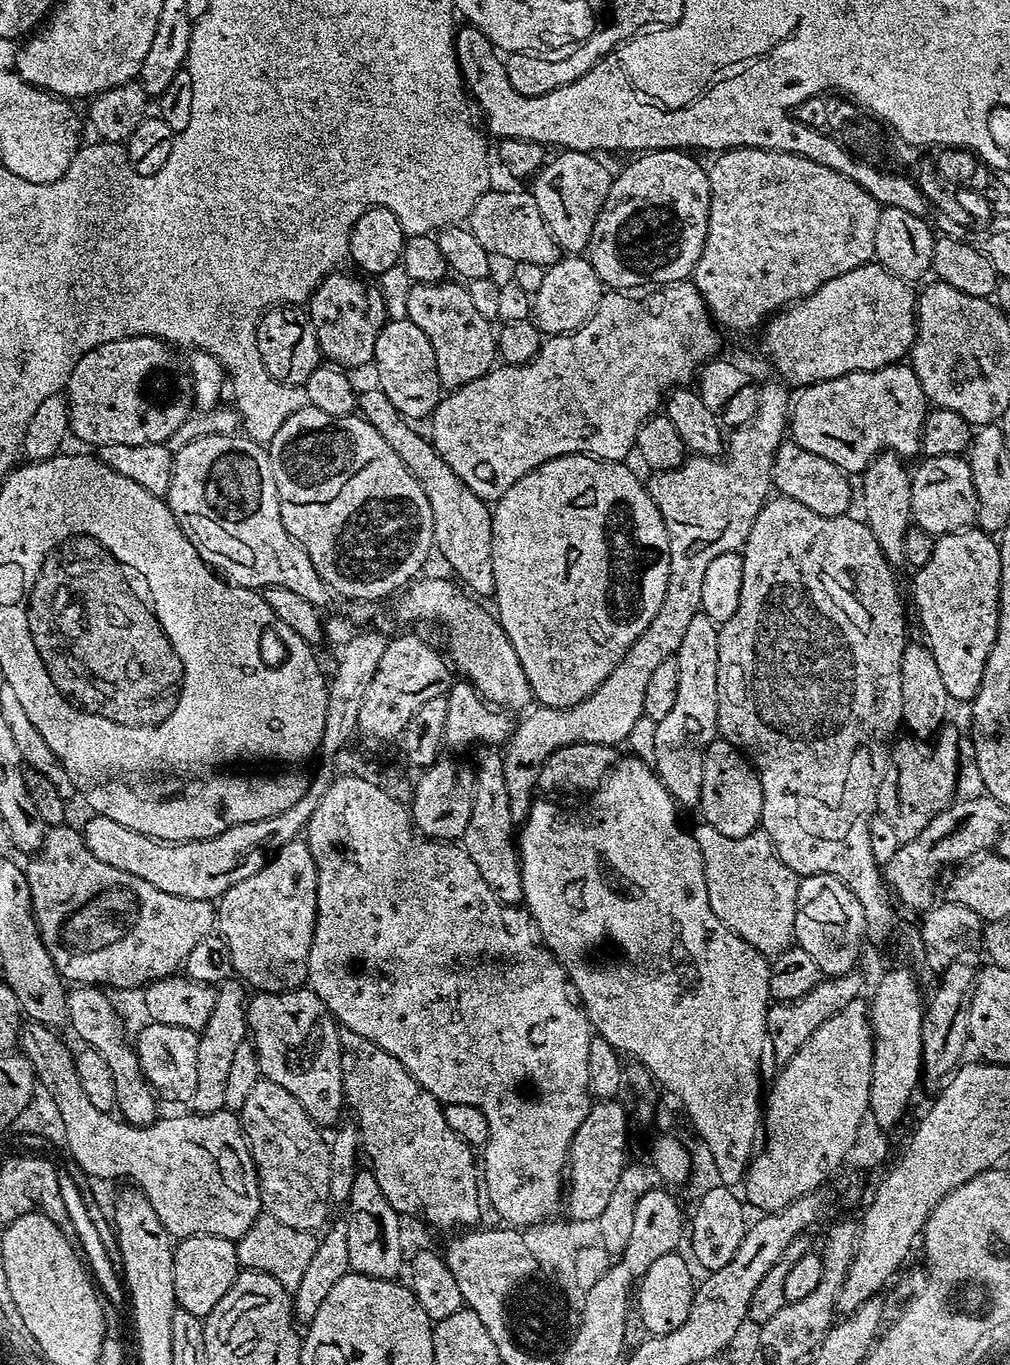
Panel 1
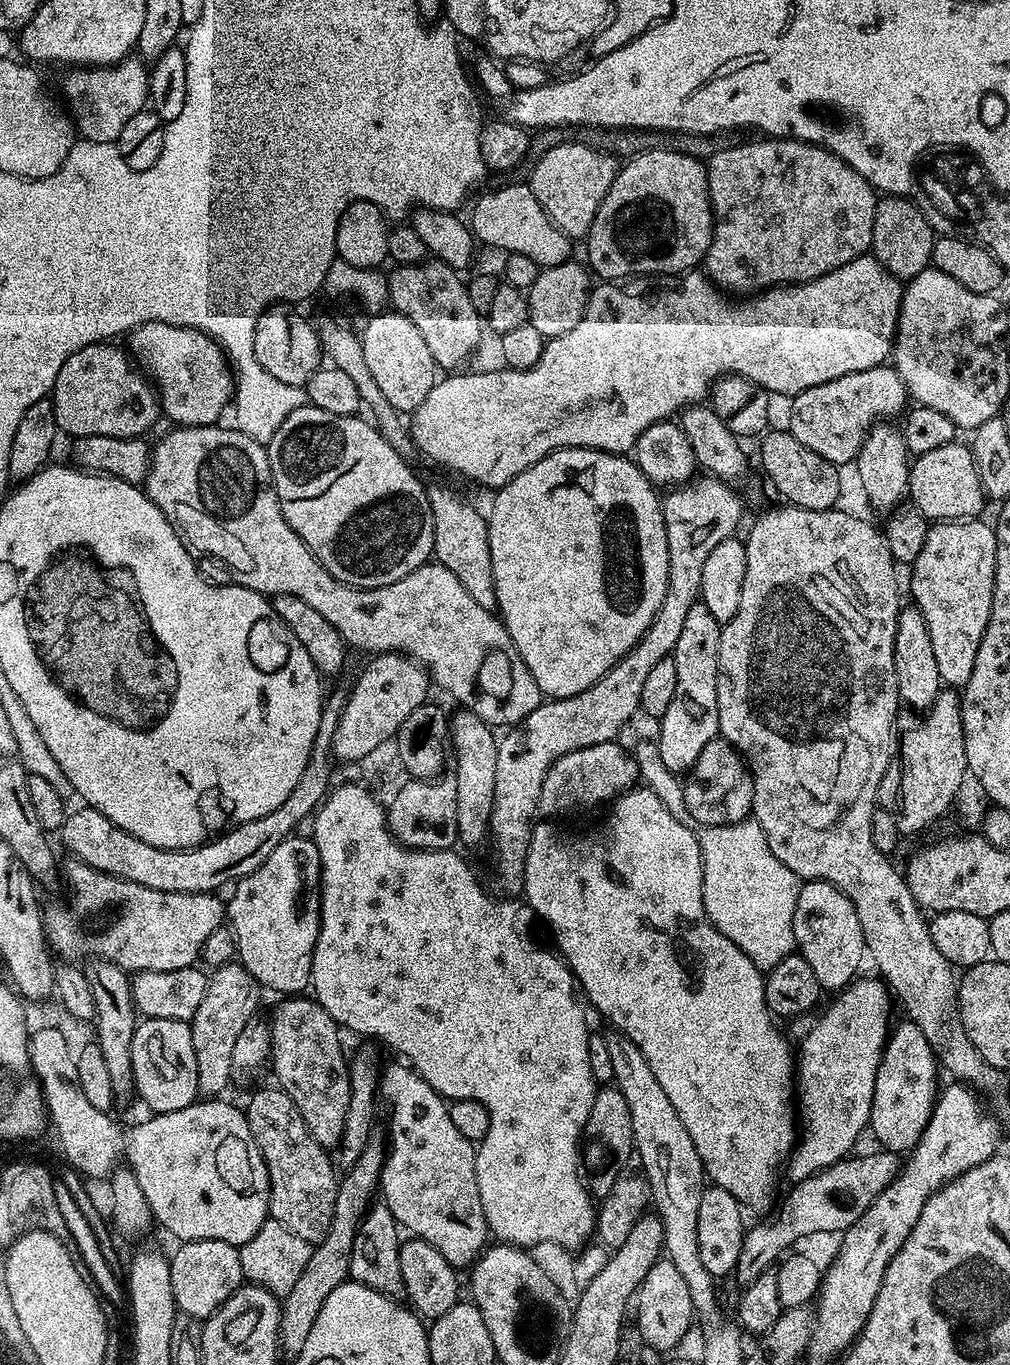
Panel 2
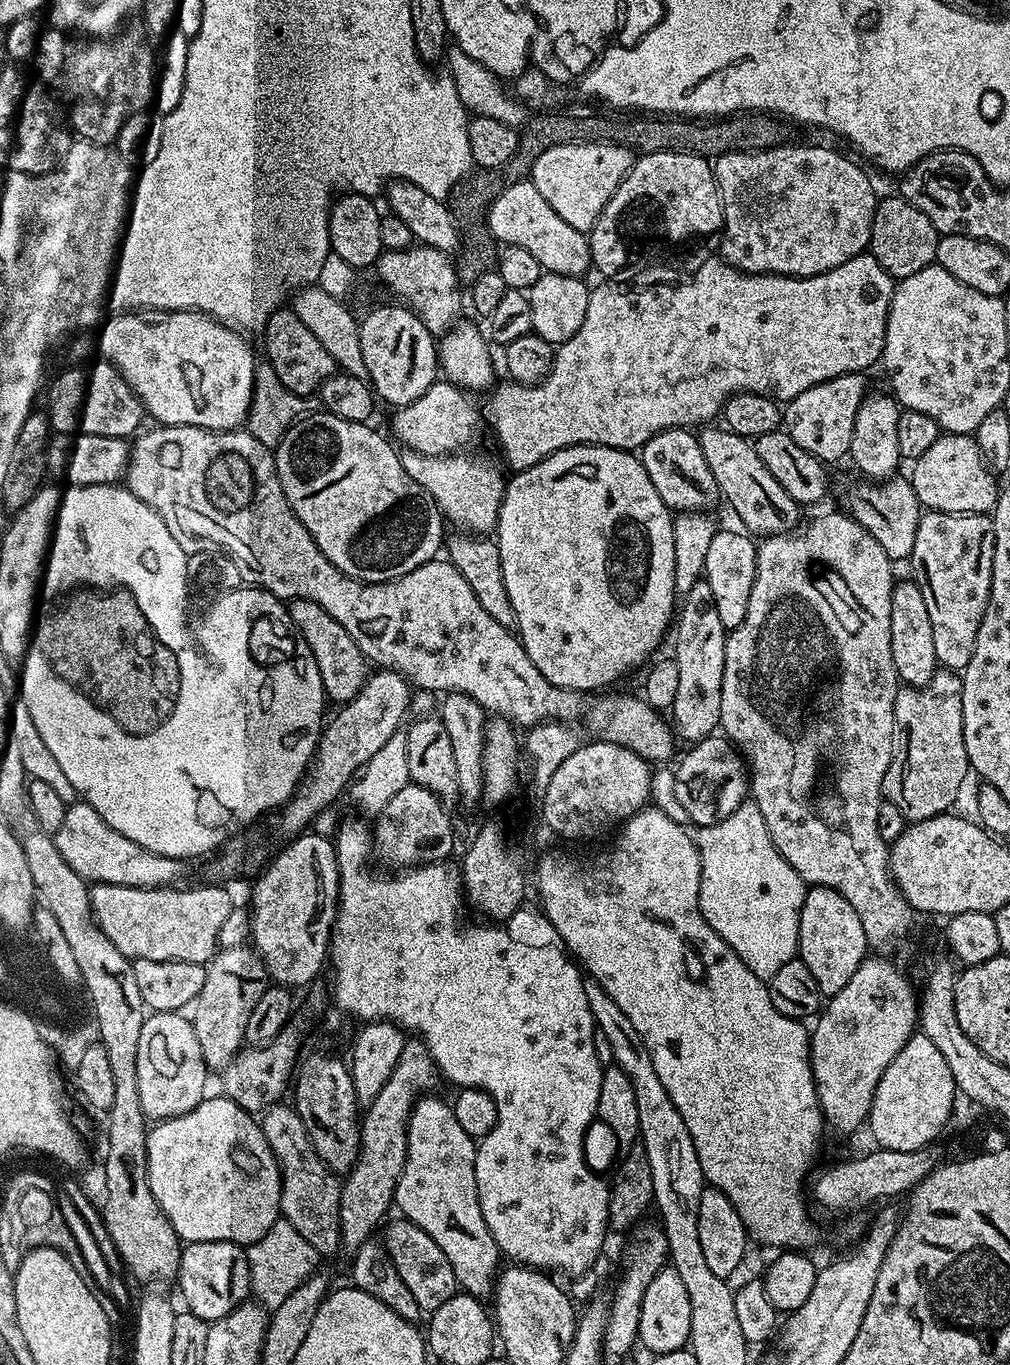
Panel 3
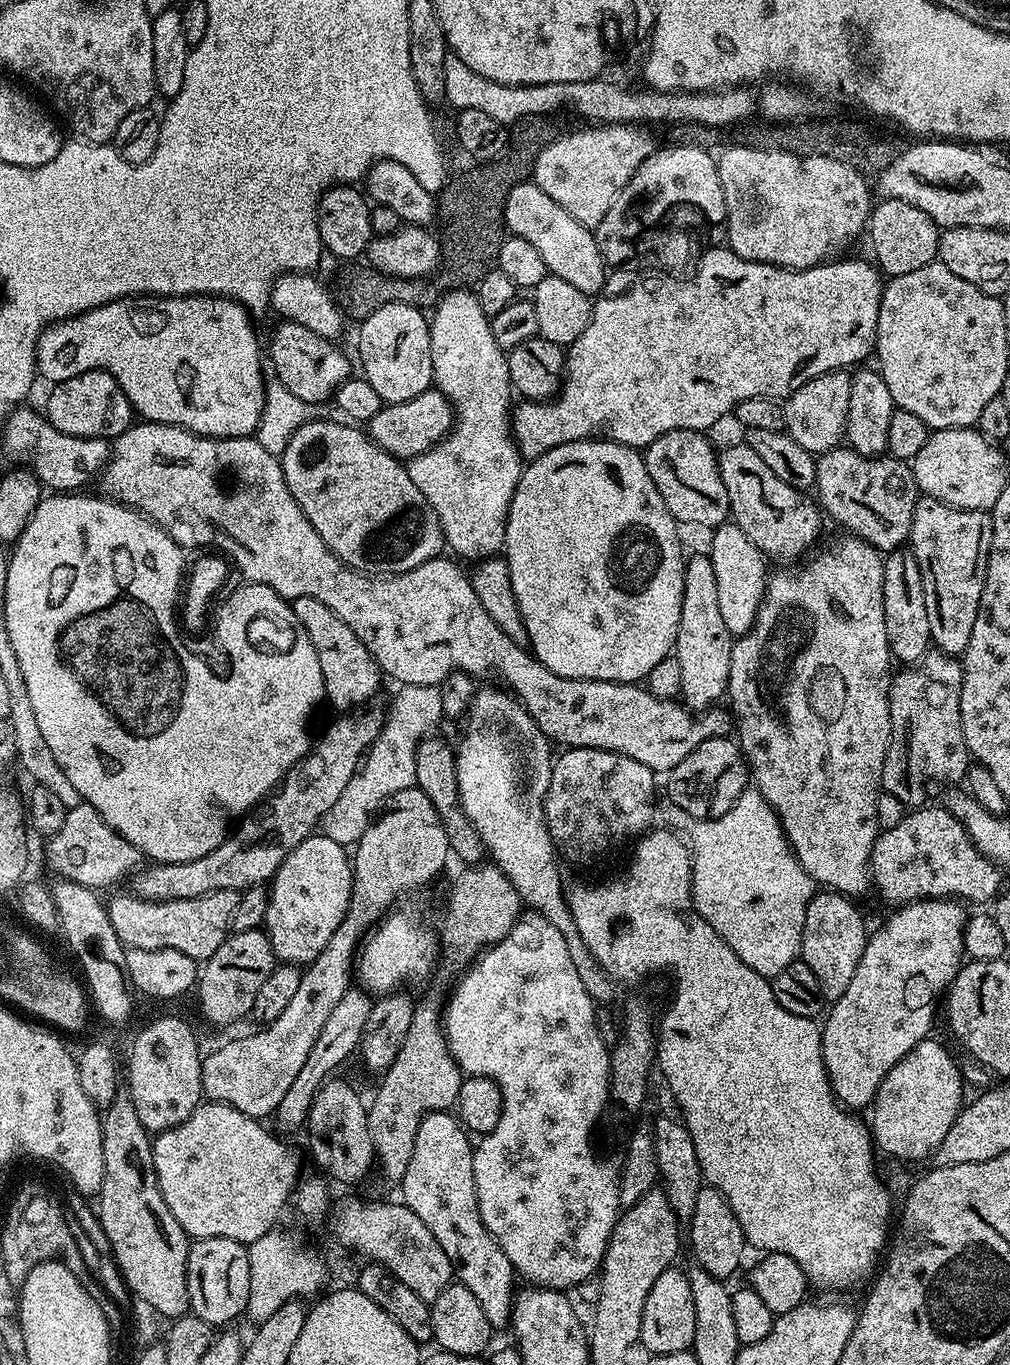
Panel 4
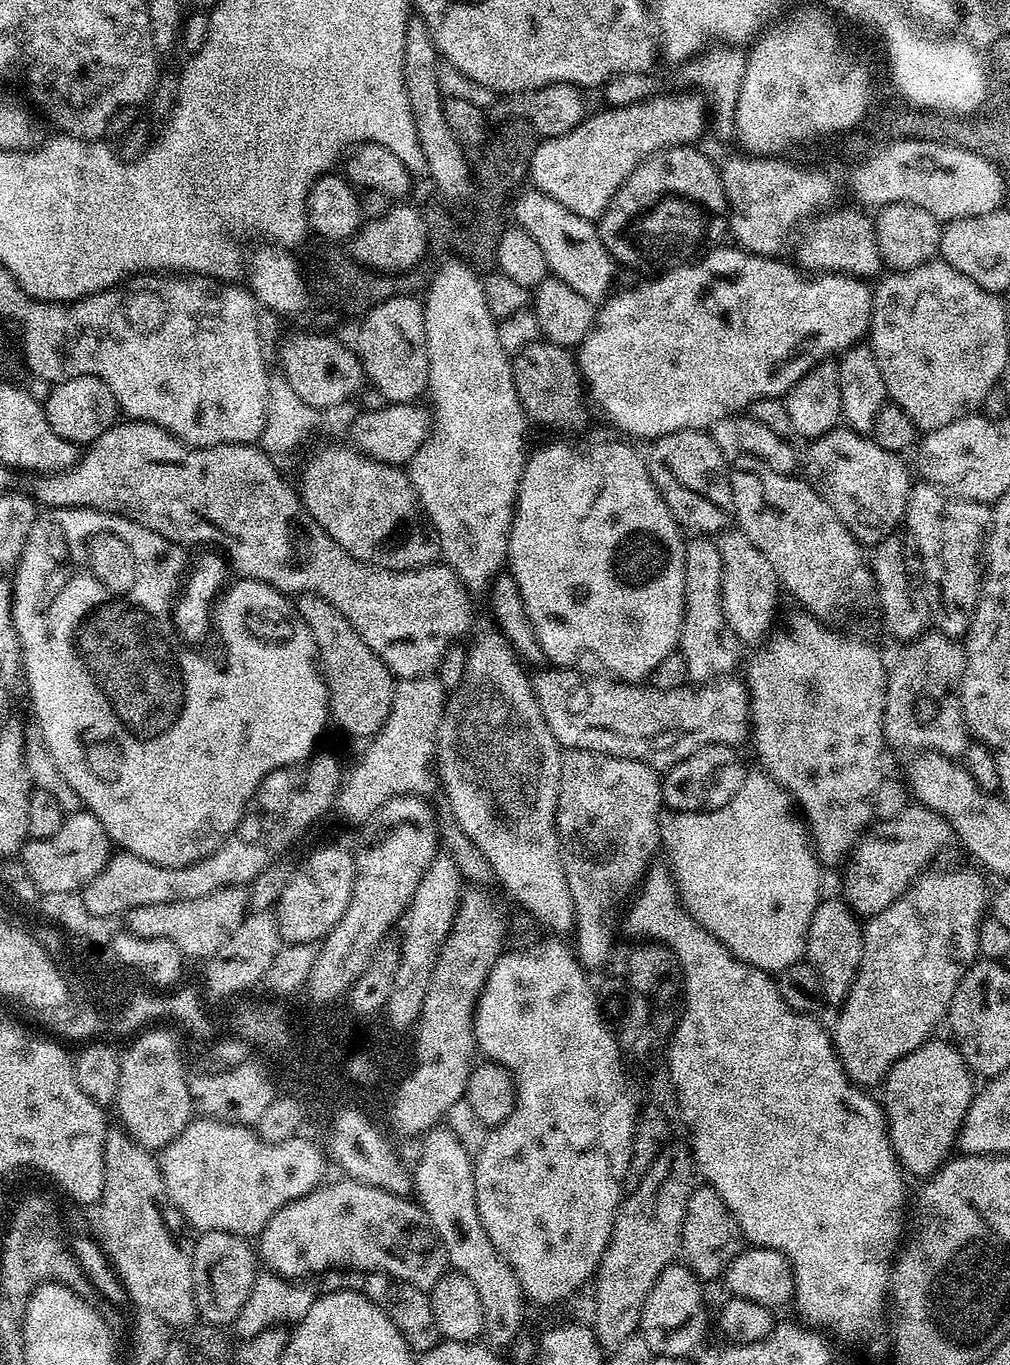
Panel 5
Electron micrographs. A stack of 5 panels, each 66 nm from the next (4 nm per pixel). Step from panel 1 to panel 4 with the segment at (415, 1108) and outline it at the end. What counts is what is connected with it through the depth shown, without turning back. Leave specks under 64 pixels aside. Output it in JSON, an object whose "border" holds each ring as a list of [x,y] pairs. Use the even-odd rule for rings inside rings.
{"border":[[[451,1111],[432,1112],[424,1117],[422,1126],[418,1126],[414,1154],[410,1154],[410,1166],[406,1166],[406,1174],[402,1181],[402,1189],[404,1188],[402,1200],[433,1232],[452,1263],[455,1279],[464,1284],[466,1290],[474,1294],[474,1298],[478,1298],[482,1310],[486,1313],[486,1322],[490,1322],[494,1330],[507,1329],[512,1323],[514,1303],[512,1263],[510,1258],[506,1258],[506,1254],[500,1249],[495,1238],[486,1230],[480,1217],[472,1161],[474,1144],[468,1139],[470,1139],[469,1133]]]}

